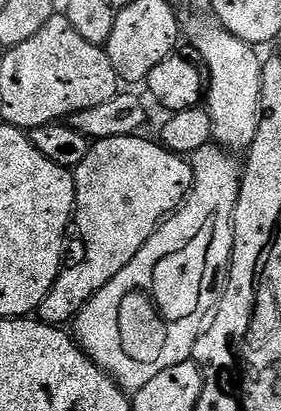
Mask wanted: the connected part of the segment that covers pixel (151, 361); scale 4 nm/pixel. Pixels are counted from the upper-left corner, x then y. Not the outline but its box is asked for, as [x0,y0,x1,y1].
[73,22,261,393]

